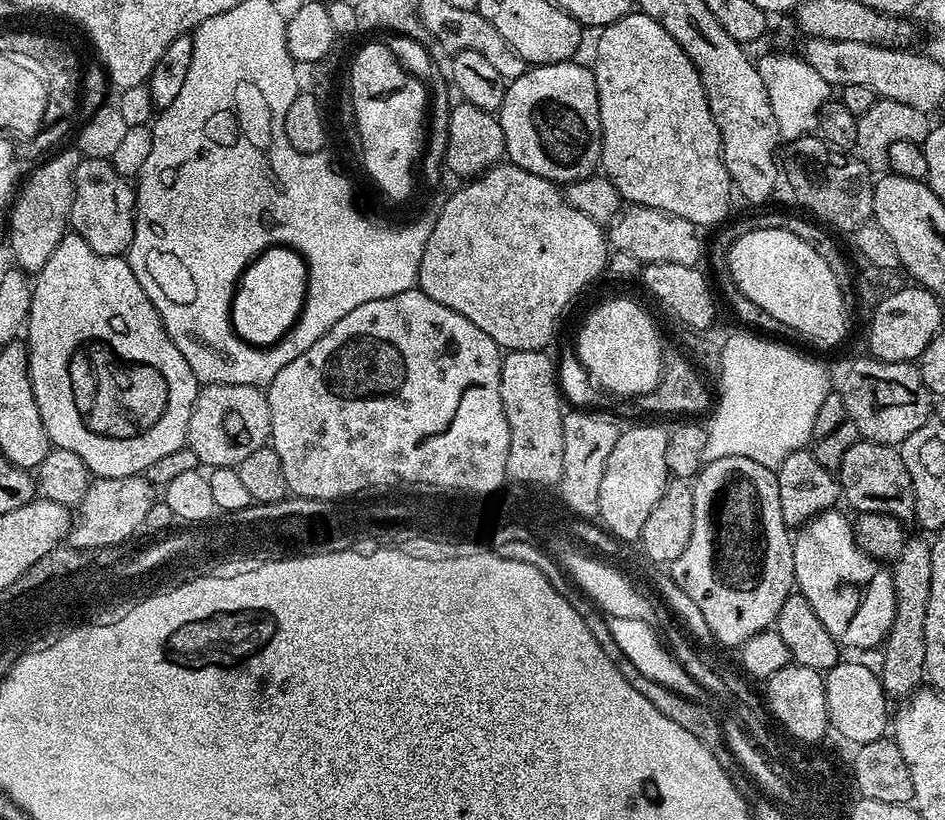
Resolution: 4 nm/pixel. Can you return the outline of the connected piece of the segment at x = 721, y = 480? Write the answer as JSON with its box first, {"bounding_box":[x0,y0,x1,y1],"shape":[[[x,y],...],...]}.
{"bounding_box":[670,458,794,650],"shape":[[[754,458],[708,460],[691,485],[694,530],[690,530],[686,550],[672,560],[670,575],[702,610],[715,643],[736,650],[754,634],[769,631],[782,602],[793,595],[794,536],[782,518],[775,471],[754,462]]]}

